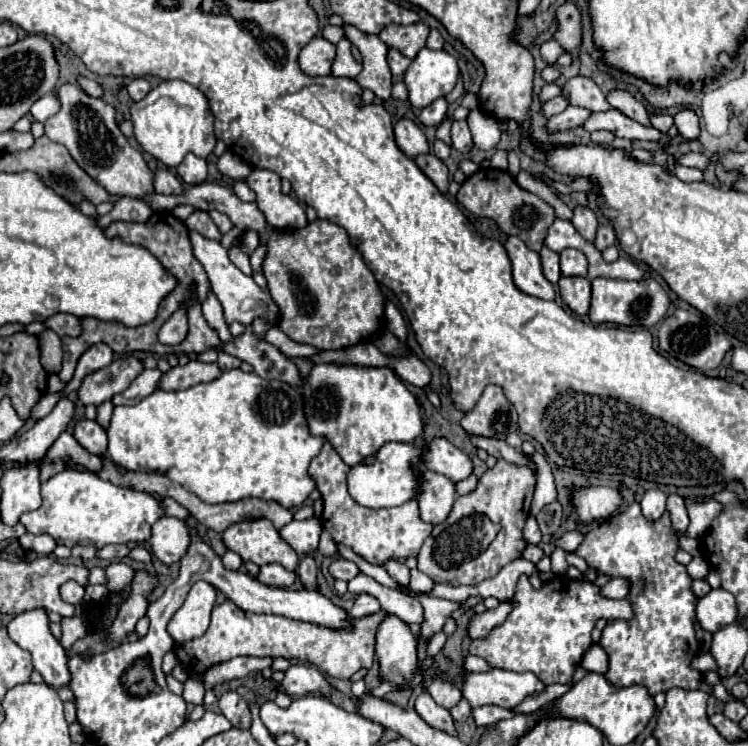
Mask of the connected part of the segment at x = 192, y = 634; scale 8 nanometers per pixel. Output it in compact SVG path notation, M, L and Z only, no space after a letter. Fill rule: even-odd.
M204 580L196 582L188 592L182 608L170 620L168 626L170 636L176 642L186 642L202 636L210 624L210 612L214 604L216 604L216 588Z

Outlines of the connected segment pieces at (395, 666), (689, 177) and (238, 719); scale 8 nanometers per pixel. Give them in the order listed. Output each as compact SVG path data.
M388 616L376 634L376 656L380 662L380 678L398 686L410 684L412 678L418 674L418 642L410 632L408 624L402 622L398 616Z
M676 164L674 174L676 174L680 180L684 180L684 182L702 180L702 170L698 170L698 168L688 168L688 166L682 166L682 164Z
M224 692L220 696L220 700L218 700L218 706L220 706L220 712L230 720L230 724L234 728L250 730L250 726L252 726L250 706L248 706L248 702L240 694Z

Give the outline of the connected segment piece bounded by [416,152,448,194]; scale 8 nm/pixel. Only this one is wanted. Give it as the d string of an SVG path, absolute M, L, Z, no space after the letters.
M432 152L430 154L422 154L416 158L416 164L418 168L436 184L436 188L442 192L442 194L448 194L448 168L446 164L436 158Z

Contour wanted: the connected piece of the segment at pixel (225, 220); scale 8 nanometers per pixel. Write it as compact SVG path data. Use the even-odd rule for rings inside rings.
M212 210L212 212L210 212L210 216L212 216L212 220L218 224L218 230L220 230L220 234L228 234L228 232L234 228L234 224L230 222L230 218L228 218L226 214Z

